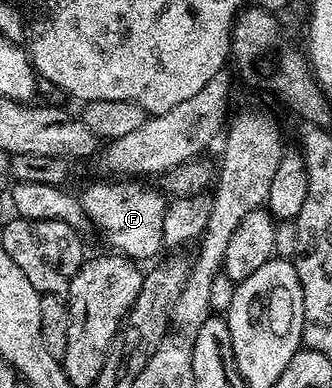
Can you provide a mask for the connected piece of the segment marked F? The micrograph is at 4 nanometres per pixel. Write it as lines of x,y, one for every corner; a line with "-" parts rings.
122,179
122,184
89,184
79,192
84,219
93,223
99,231
105,232
110,249
134,262
152,261
162,244
163,218
167,207
166,197
161,197
153,188
132,184
132,179

